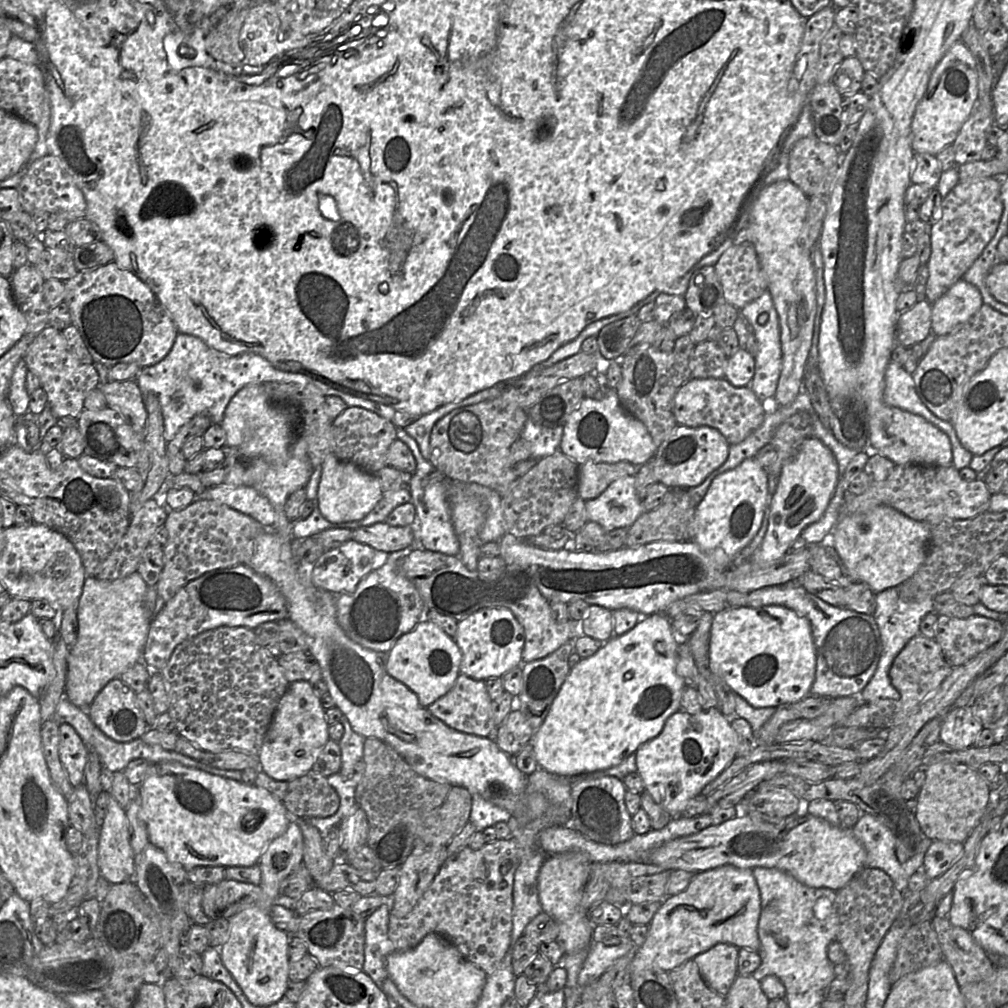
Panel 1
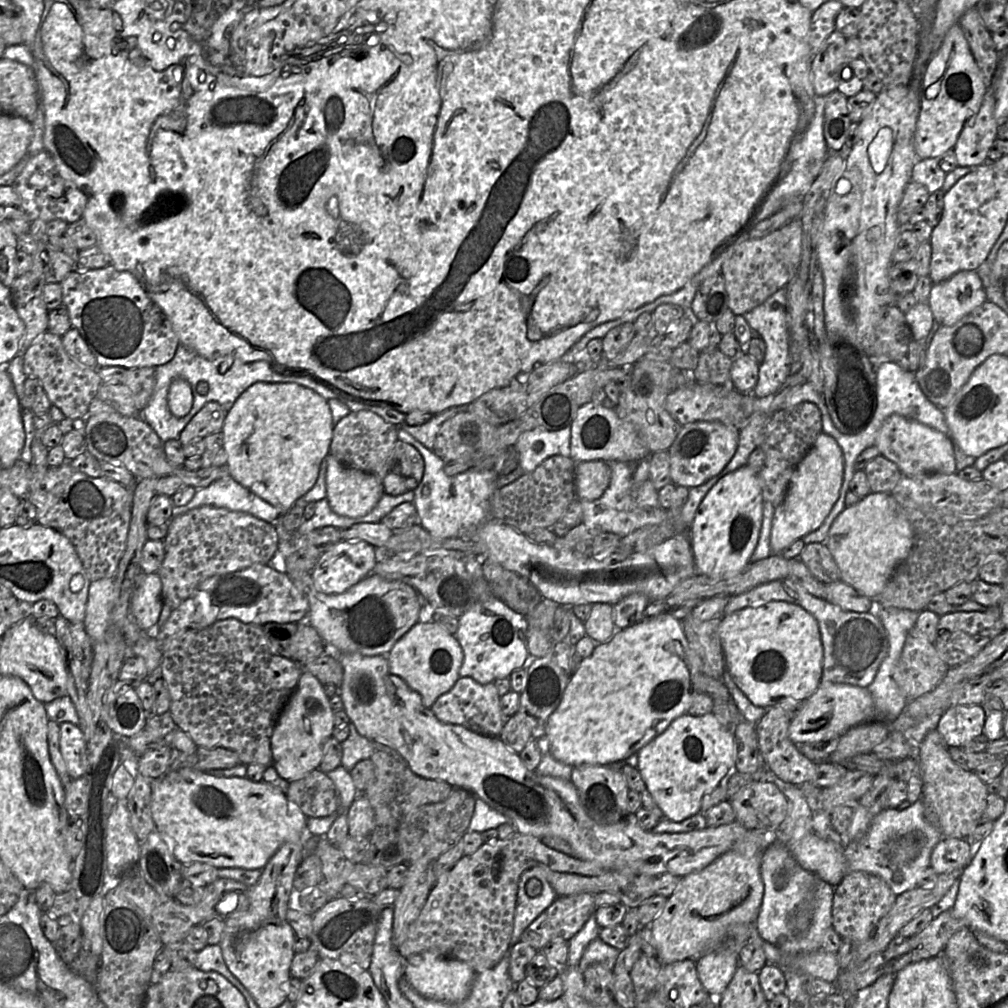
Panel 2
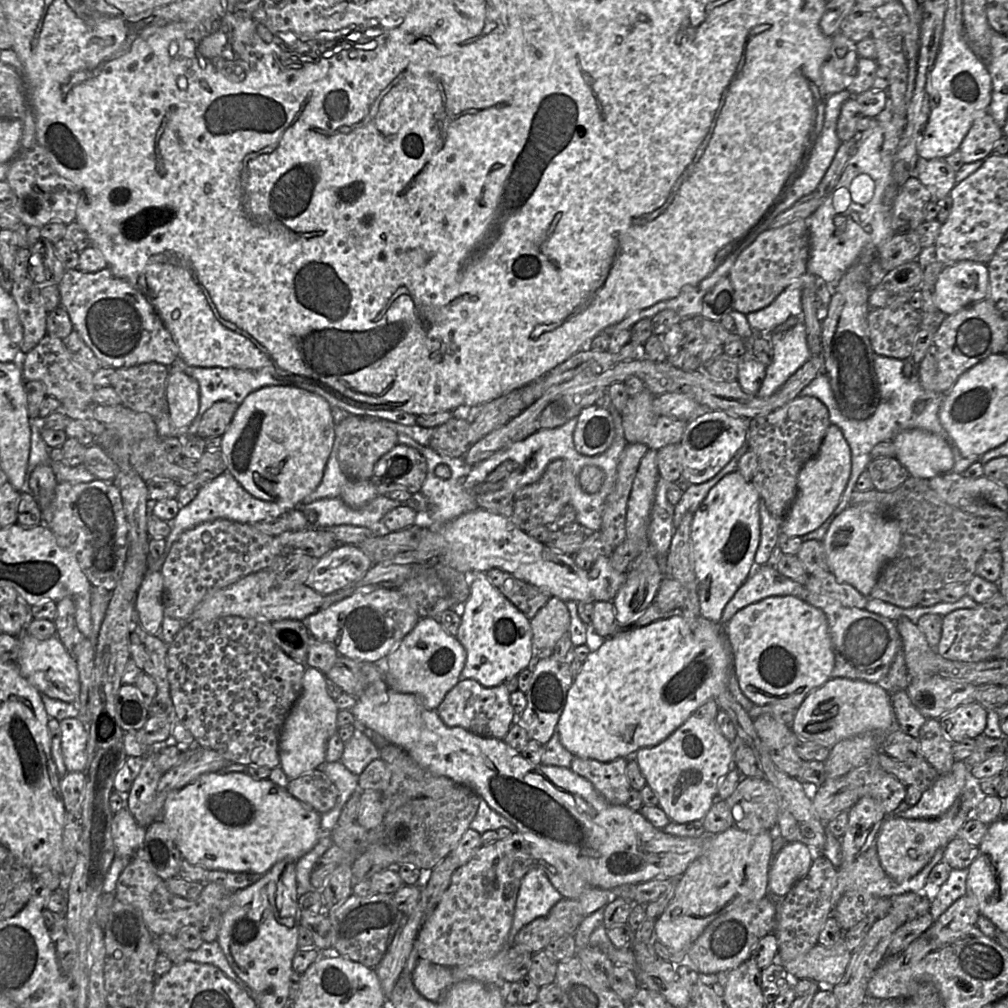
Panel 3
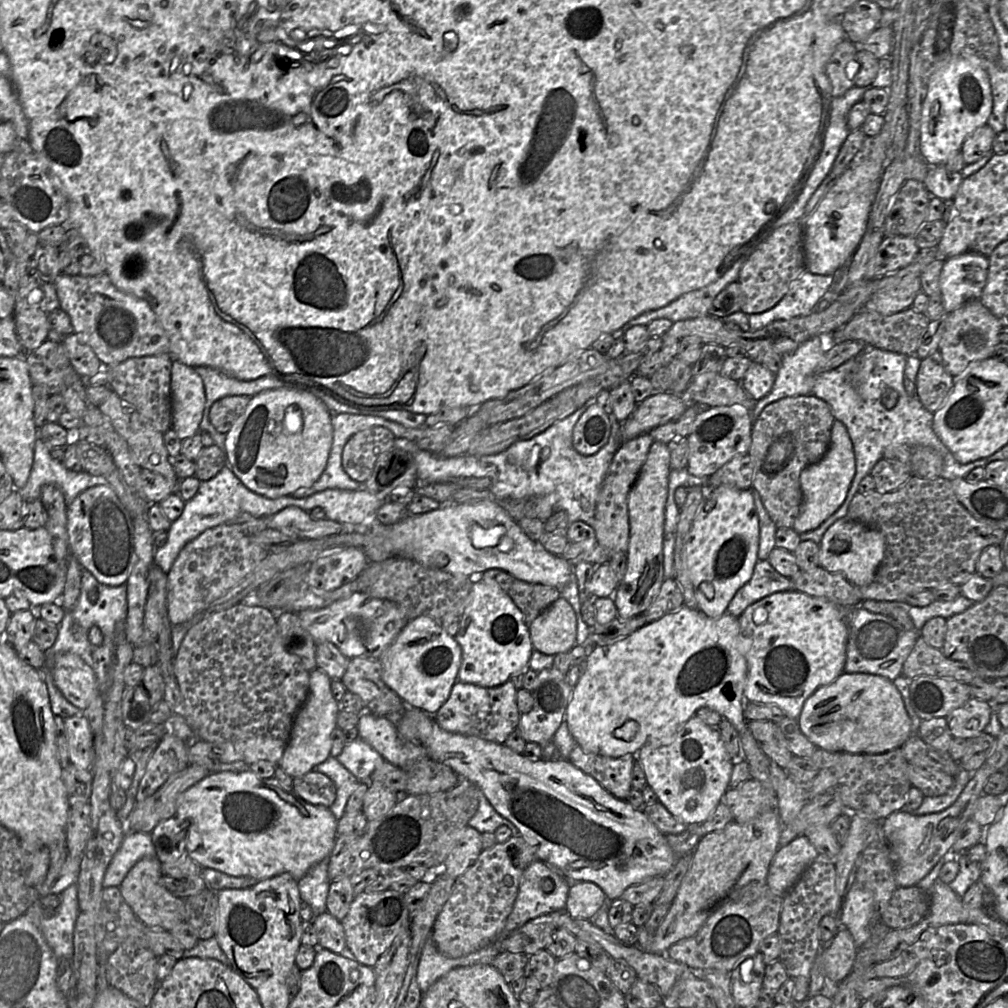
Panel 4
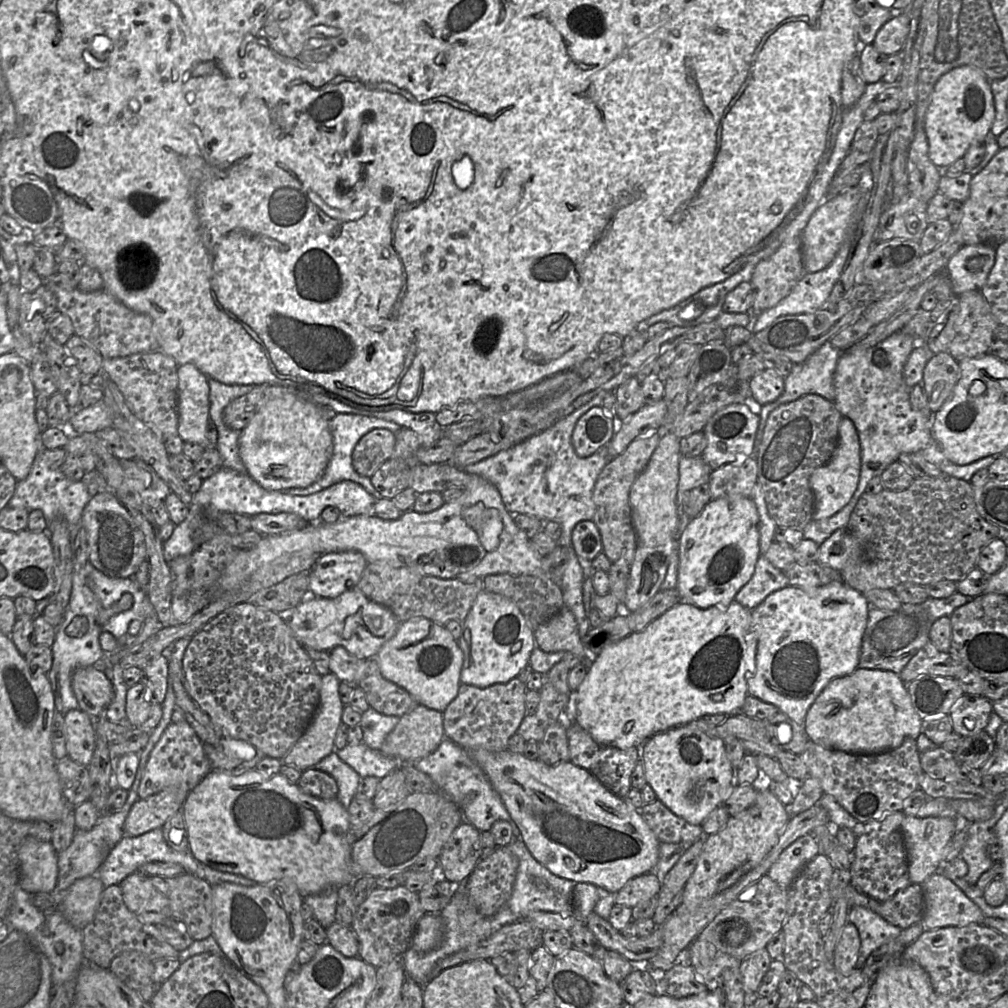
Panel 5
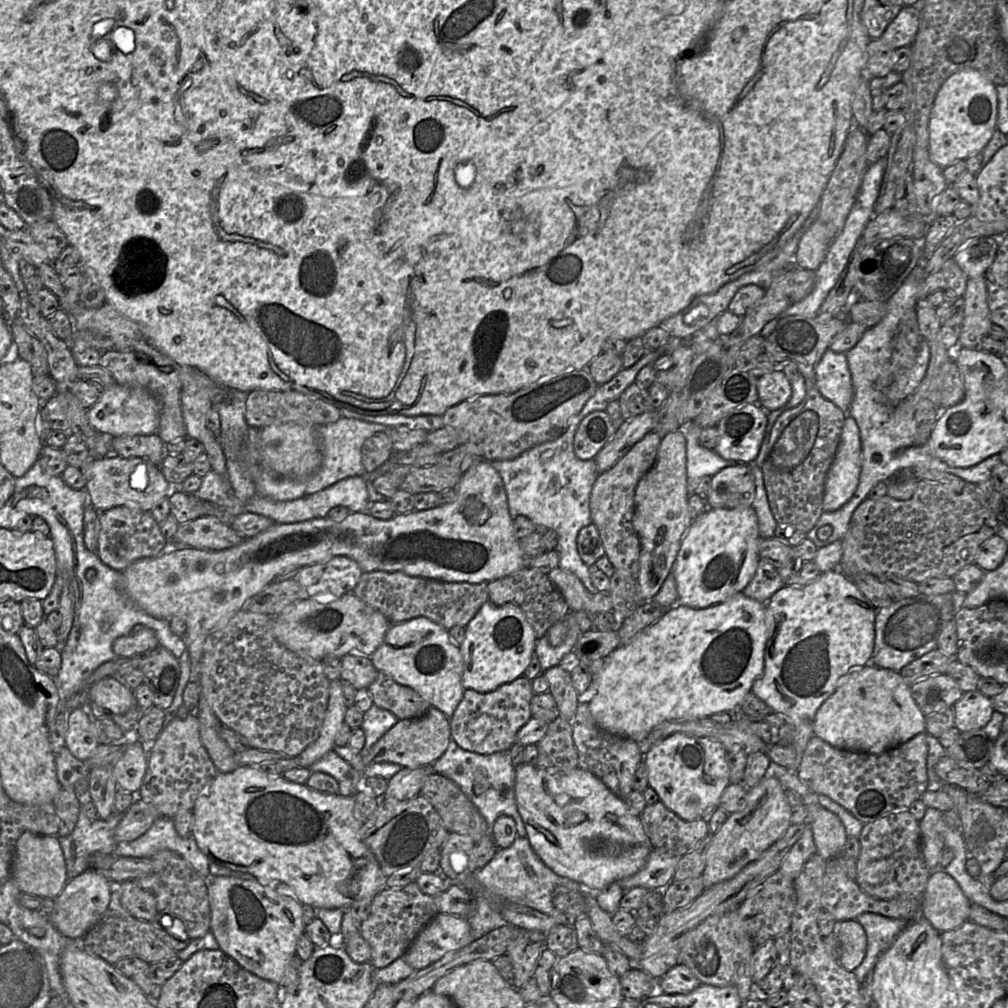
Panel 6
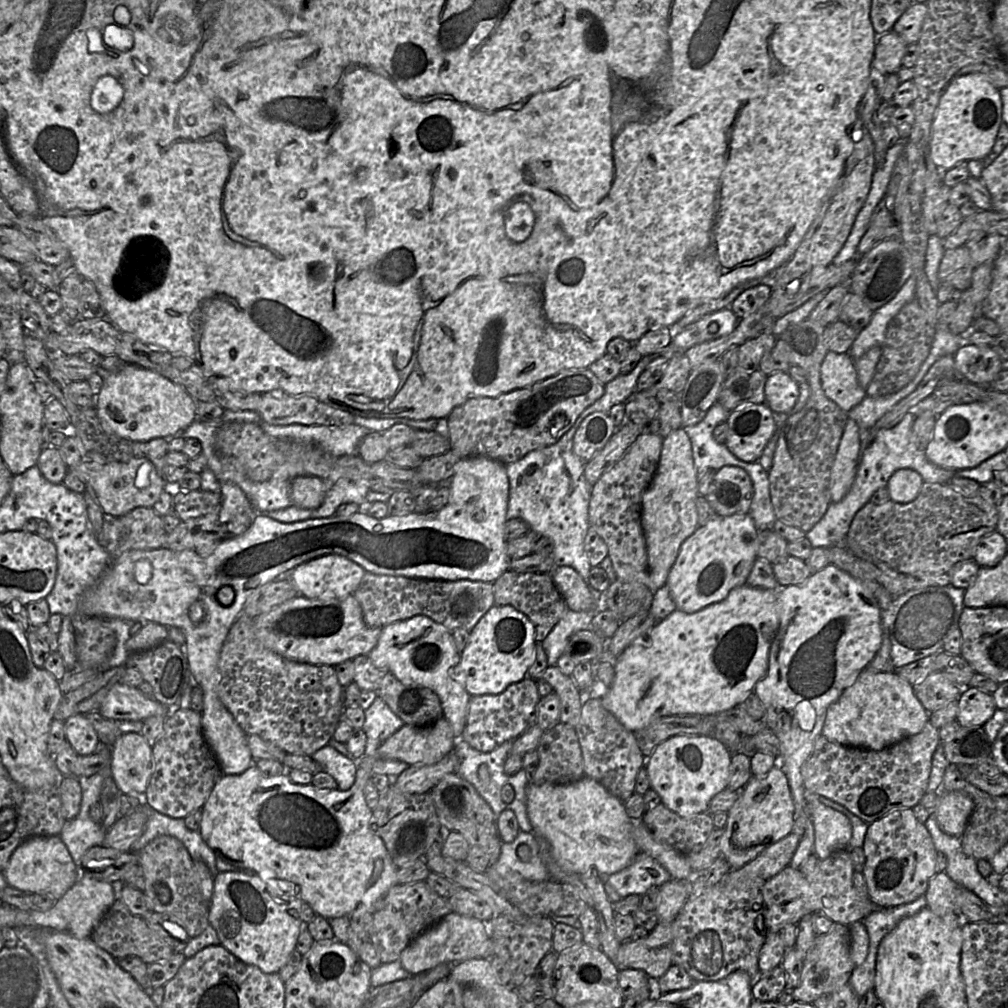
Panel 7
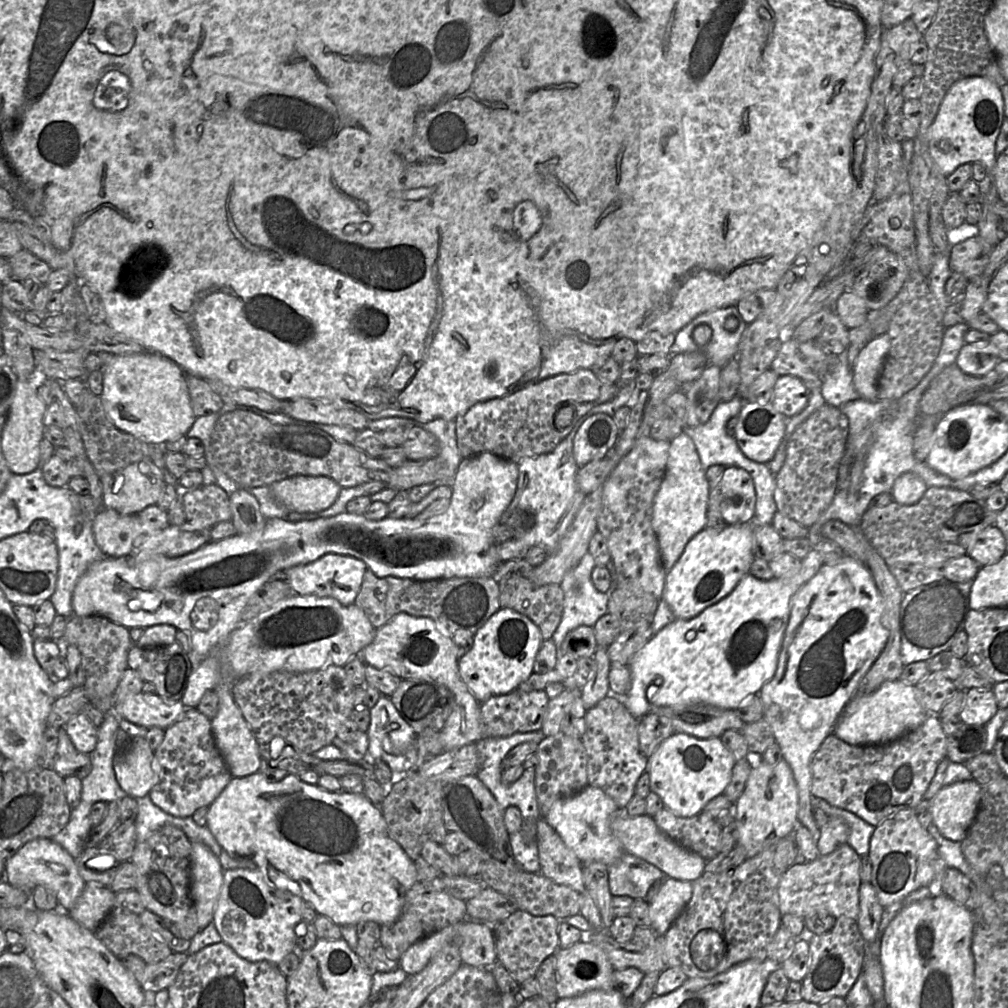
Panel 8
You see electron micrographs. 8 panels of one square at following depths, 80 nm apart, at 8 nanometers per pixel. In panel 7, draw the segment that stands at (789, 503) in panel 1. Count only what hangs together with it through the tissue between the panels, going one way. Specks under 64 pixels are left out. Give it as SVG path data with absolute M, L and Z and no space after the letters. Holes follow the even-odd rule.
M848 418L830 475L831 502L839 502L850 490L860 459L860 436L857 423Z

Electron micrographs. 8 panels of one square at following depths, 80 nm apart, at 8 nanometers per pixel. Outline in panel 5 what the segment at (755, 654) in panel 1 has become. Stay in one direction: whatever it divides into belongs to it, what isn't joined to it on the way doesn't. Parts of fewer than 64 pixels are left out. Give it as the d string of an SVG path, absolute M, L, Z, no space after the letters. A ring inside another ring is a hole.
M842 580L813 588L787 586L769 594L750 611L756 634L756 670L748 680L748 694L773 704L796 723L803 725L807 712L822 690L834 679L858 669L863 634L870 604L865 596Z

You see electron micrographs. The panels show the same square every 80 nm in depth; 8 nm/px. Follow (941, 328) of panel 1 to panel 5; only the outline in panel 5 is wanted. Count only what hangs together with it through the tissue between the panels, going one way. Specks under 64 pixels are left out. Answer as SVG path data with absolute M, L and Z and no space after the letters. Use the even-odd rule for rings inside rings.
M989 244L962 245L949 259L944 272L956 296L982 289L994 265L995 253L996 247Z

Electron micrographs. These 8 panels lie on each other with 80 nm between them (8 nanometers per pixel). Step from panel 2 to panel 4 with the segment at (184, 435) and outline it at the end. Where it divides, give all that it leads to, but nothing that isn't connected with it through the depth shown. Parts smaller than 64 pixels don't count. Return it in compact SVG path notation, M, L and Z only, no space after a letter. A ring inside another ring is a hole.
M226 396L215 401L209 411L209 420L217 432L225 434L245 411L250 396Z

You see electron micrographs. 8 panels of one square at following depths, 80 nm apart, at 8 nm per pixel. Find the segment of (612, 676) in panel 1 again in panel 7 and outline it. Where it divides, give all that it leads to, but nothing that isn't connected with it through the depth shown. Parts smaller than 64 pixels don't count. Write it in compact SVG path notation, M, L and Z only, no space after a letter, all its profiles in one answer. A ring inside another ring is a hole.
M746 584L733 589L728 596L717 603L711 604L697 612L686 613L676 609L669 616L650 628L645 634L634 640L617 658L614 659L614 680L607 692L601 698L603 707L629 731L643 729L657 717L682 715L716 715L741 704L746 697L754 692L756 683L761 680L768 670L768 654L771 643L779 629L778 590L760 589Z

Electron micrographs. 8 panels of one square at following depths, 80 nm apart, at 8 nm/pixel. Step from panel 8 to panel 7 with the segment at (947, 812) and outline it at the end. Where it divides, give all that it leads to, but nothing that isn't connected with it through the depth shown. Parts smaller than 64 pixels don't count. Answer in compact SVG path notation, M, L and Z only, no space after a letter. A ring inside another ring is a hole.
M950 791L941 792L939 804L933 811L943 831L961 837L973 809L971 797L960 791Z

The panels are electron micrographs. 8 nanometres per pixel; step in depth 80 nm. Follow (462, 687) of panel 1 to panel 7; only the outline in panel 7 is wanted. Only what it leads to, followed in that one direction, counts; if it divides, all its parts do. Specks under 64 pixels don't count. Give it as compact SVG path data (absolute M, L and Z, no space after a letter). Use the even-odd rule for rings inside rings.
M528 676L509 685L500 694L471 696L461 739L481 752L490 752L502 743L514 740L537 724L537 705L540 699L537 681Z

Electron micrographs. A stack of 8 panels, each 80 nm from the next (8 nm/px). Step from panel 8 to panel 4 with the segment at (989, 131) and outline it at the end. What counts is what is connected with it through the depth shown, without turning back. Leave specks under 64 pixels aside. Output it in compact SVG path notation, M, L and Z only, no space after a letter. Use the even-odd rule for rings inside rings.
M964 58L951 60L930 77L926 97L922 105L920 149L930 166L945 165L950 157L960 152L965 139L977 128L987 124L992 111L993 96L990 78L986 70Z

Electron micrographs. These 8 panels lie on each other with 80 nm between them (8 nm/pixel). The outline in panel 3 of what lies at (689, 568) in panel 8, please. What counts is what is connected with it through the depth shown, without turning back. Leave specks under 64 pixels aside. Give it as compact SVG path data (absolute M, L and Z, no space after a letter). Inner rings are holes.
M735 471L723 477L704 498L698 509L693 515L691 525L691 545L693 553L694 572L697 578L698 596L700 612L704 618L713 622L720 622L723 610L729 600L734 596L739 587L746 581L755 567L754 557L760 542L760 514L759 514L760 494L752 482L746 481L743 476Z

